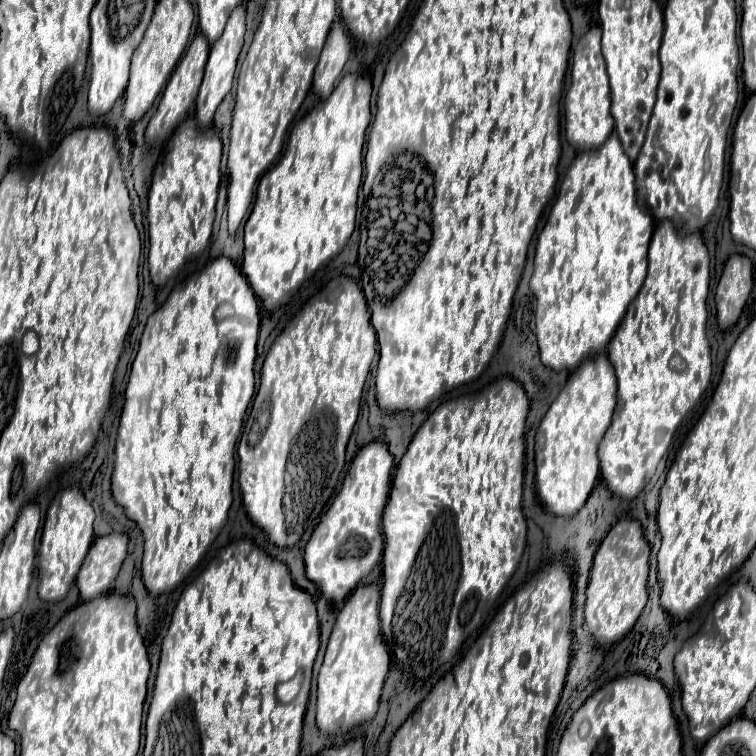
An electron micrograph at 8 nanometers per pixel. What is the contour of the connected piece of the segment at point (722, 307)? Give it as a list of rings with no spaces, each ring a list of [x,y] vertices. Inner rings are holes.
[[[734,254],[728,258],[722,278],[716,288],[716,308],[718,308],[718,324],[722,330],[732,328],[752,290],[752,274],[750,260],[742,254]]]

